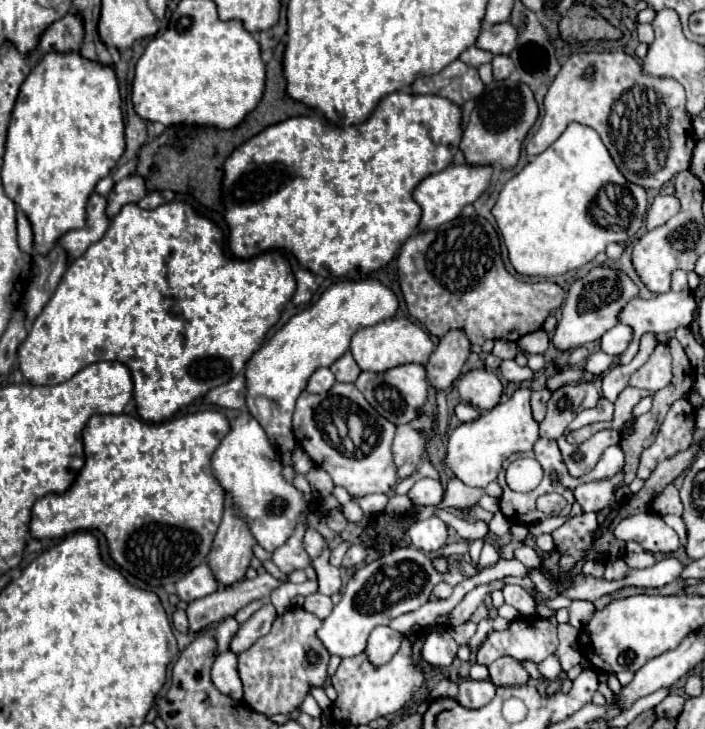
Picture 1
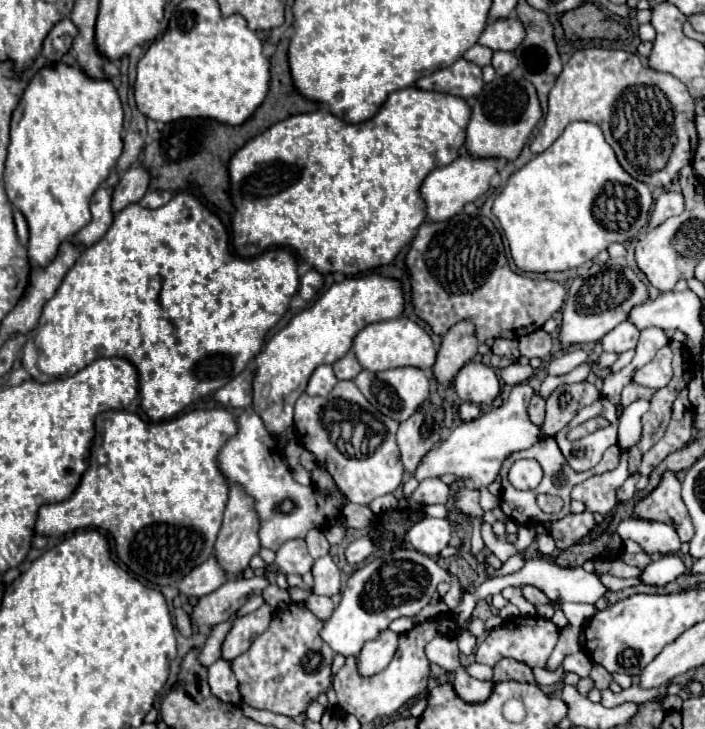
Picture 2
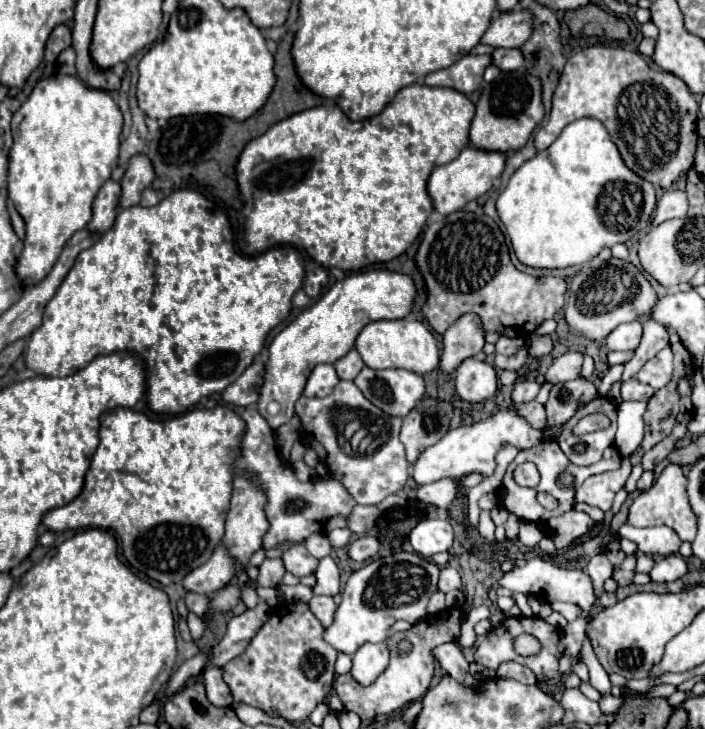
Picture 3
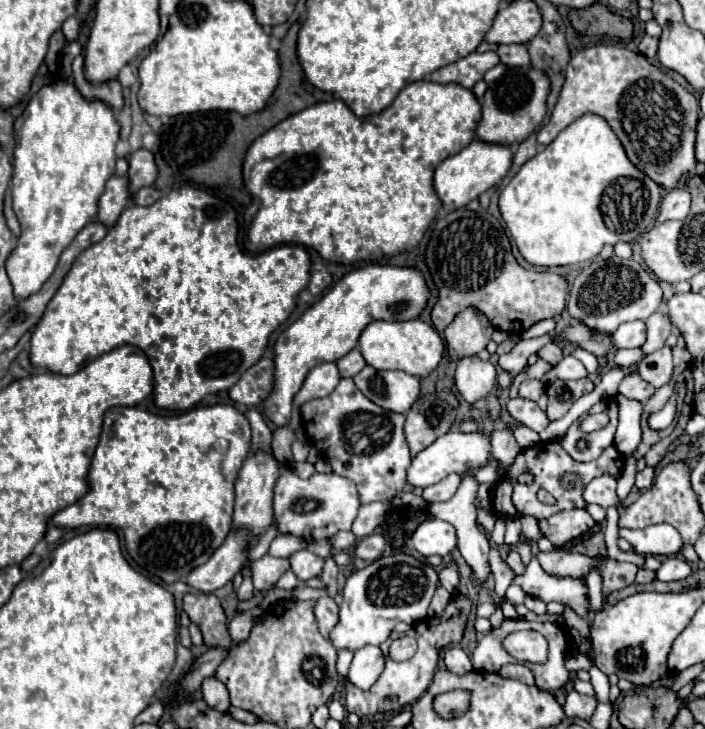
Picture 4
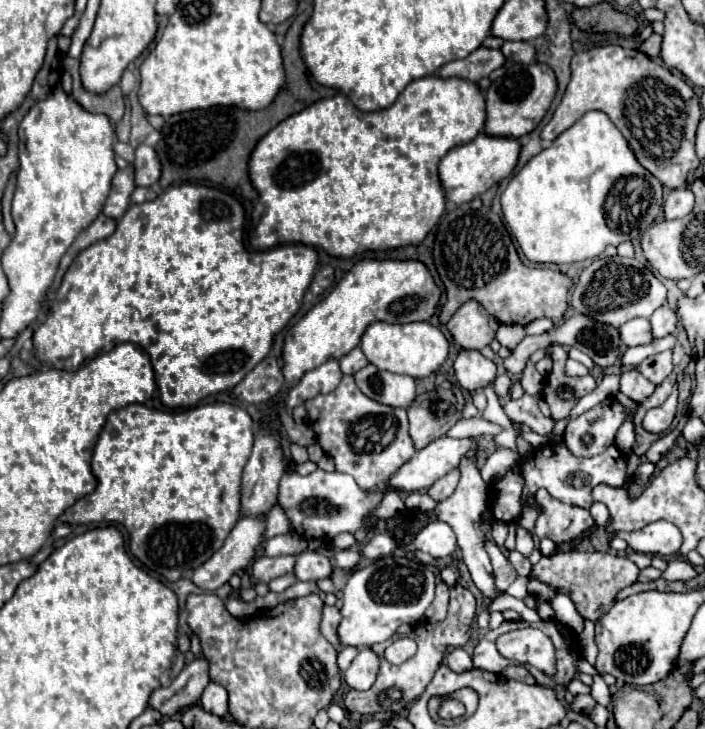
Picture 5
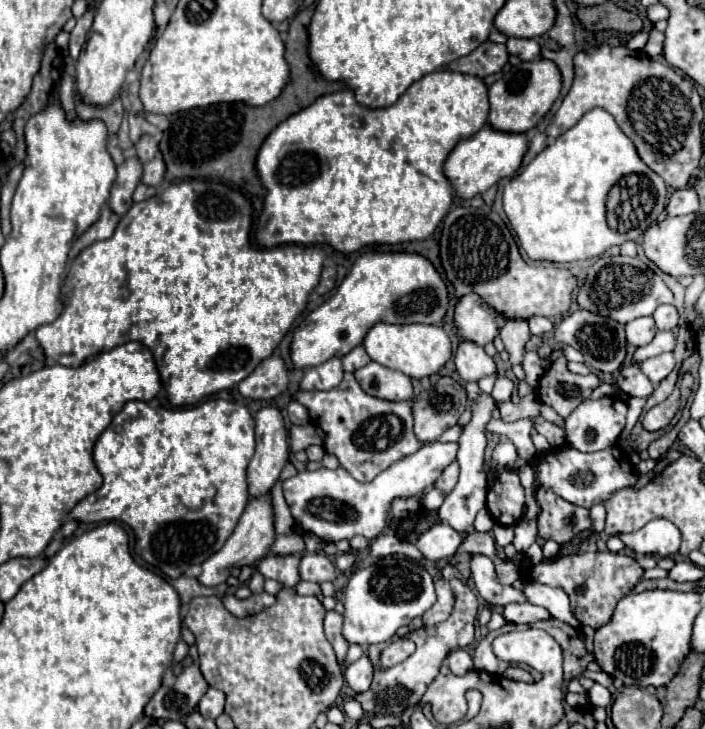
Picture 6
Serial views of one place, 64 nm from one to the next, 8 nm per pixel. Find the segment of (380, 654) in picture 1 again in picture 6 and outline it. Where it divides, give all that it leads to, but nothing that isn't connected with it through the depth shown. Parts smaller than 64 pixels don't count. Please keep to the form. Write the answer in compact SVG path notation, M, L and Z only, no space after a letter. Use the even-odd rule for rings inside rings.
M364 652L362 658L358 658L354 664L346 666L344 670L344 678L348 682L348 686L358 694L358 692L366 692L372 684L372 676L374 676L374 666L372 660L368 658L368 654Z

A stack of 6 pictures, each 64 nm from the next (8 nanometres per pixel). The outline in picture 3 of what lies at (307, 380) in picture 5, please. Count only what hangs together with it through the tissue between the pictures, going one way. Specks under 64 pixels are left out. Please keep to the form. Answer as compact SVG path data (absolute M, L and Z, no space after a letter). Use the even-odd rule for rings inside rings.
M318 364L308 382L306 382L306 388L304 388L304 396L316 396L316 398L324 398L328 396L334 386L338 384L338 376L336 376L336 370L332 364Z

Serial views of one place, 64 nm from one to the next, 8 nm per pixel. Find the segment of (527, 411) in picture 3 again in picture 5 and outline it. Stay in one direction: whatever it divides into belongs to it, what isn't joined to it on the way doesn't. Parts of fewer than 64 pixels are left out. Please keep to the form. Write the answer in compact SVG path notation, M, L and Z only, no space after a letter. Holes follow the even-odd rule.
M524 394L518 400L508 400L504 404L504 412L512 422L520 422L538 434L548 434L554 428L554 420L546 418L538 408L536 398L528 394Z

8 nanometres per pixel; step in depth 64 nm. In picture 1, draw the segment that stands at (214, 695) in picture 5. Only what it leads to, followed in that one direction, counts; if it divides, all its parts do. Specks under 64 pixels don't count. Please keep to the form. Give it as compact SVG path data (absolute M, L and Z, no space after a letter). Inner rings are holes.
M232 650L220 652L212 666L212 682L222 692L234 700L242 700L242 680L238 676L238 654Z

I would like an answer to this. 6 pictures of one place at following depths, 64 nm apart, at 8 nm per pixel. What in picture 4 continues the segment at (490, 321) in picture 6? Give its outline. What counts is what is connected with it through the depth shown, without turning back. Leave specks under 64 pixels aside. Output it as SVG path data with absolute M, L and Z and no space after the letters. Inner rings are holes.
M474 308L462 310L444 330L446 358L458 362L464 356L474 356L484 350L492 334L492 330L486 330L484 324L484 318Z

